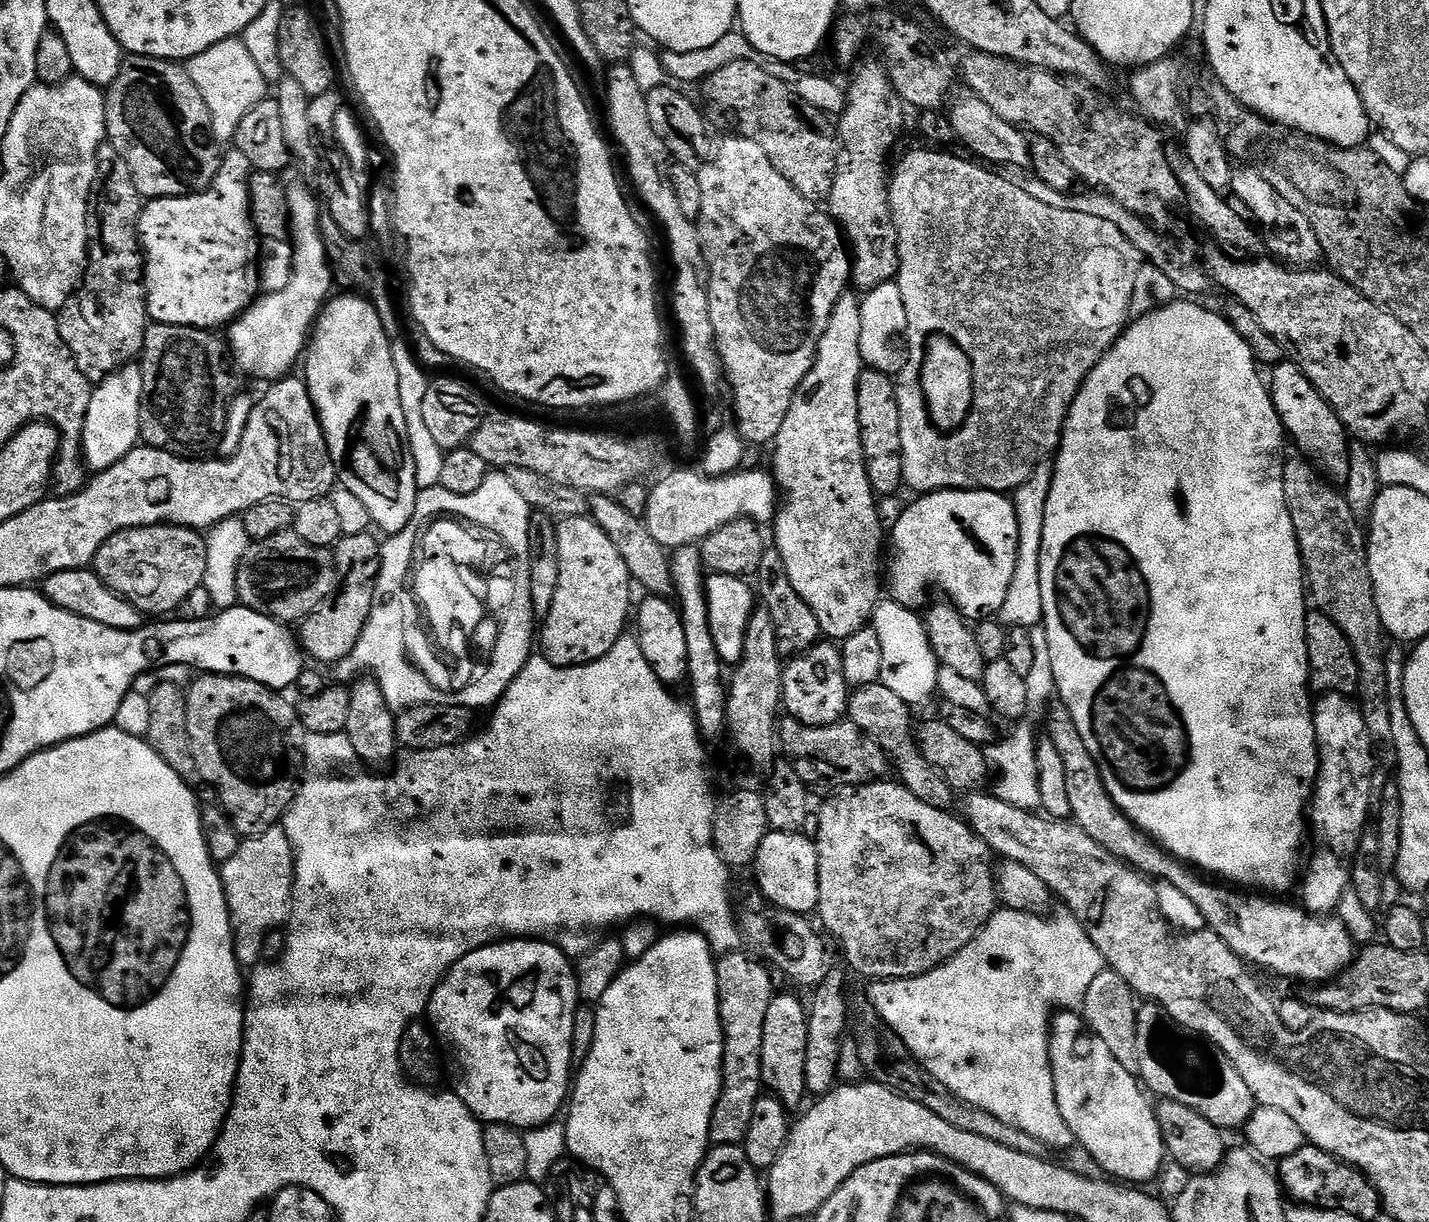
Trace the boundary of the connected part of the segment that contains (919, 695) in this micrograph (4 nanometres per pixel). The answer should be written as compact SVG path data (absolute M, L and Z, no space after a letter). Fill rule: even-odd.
M884 598L872 612L870 626L878 634L882 649L882 674L879 683L911 707L918 708L928 703L938 690L937 674L940 663L925 634L923 619L913 609Z

